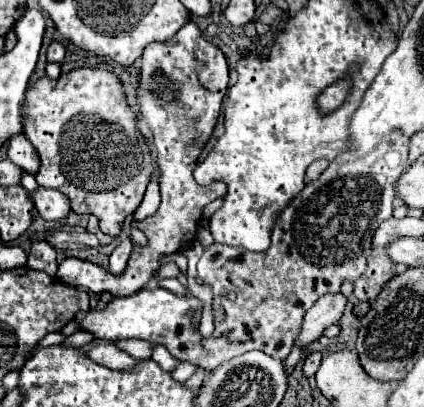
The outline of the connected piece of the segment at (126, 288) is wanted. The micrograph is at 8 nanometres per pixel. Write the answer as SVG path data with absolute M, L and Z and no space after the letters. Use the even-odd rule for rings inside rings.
M187 22L171 40L147 44L147 48L143 50L143 66L139 74L135 108L153 134L149 146L153 156L157 158L161 206L153 216L147 216L145 220L133 226L137 226L149 238L149 244L145 248L133 248L127 268L121 276L113 276L109 270L101 270L91 262L67 258L59 264L59 280L73 286L85 286L91 292L111 292L113 296L129 296L145 288L149 278L157 274L159 258L163 254L177 252L183 244L195 240L197 222L203 214L203 208L209 202L225 196L227 192L227 184L211 182L209 186L199 186L193 180L193 168L205 146L205 126L209 140L219 118L221 102L227 92L227 82L229 68L225 54L217 46L209 44L193 22ZM195 54L211 54L211 90L207 90L199 78L199 60Z

